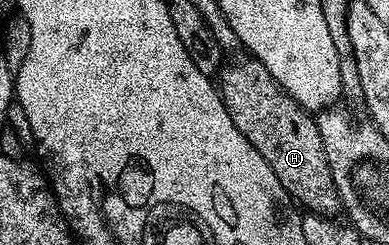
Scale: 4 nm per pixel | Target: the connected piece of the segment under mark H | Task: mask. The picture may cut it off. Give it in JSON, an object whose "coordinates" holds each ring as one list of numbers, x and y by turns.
{"coordinates":[[245,59,227,63,220,72,222,101,232,122,252,142,260,158,272,166,272,174,280,178,280,186,284,186,292,200,304,204,311,213,337,215,342,208,341,200,324,154,317,121,278,85,259,60]]}

